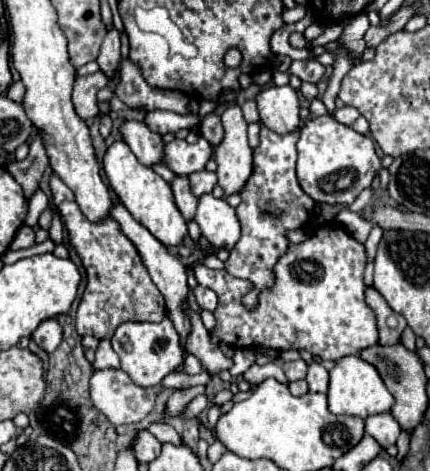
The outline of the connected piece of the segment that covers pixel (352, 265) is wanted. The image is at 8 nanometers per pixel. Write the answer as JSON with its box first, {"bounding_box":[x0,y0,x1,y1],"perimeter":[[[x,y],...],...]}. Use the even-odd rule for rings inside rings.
{"bounding_box":[195,224,379,360],"perimeter":[[[323,224],[317,228],[305,242],[291,244],[287,254],[279,258],[273,266],[275,282],[271,288],[259,292],[259,306],[257,310],[247,310],[241,304],[241,298],[251,290],[251,282],[235,278],[227,274],[227,270],[211,270],[205,264],[195,266],[197,282],[201,286],[211,288],[219,296],[219,304],[213,312],[215,316],[215,330],[211,338],[215,344],[229,344],[233,348],[273,348],[277,352],[283,350],[309,350],[311,354],[323,360],[341,360],[343,356],[359,354],[363,348],[369,348],[379,342],[375,312],[365,302],[365,284],[363,284],[363,270],[365,270],[365,248],[357,242],[351,234],[347,234],[339,224]]]}

